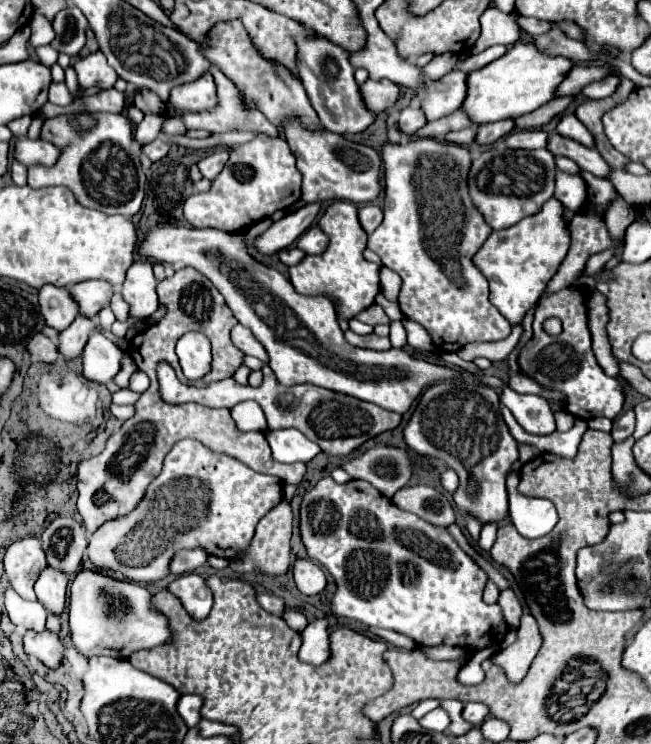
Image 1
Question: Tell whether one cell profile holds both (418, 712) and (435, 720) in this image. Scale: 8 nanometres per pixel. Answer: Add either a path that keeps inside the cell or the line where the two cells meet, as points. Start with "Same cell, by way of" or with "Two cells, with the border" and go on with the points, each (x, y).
Two cells, with the border (419, 721), (420, 718), (423, 718), (426, 714), (428, 714), (428, 712), (431, 712), (432, 710), (441, 707)

